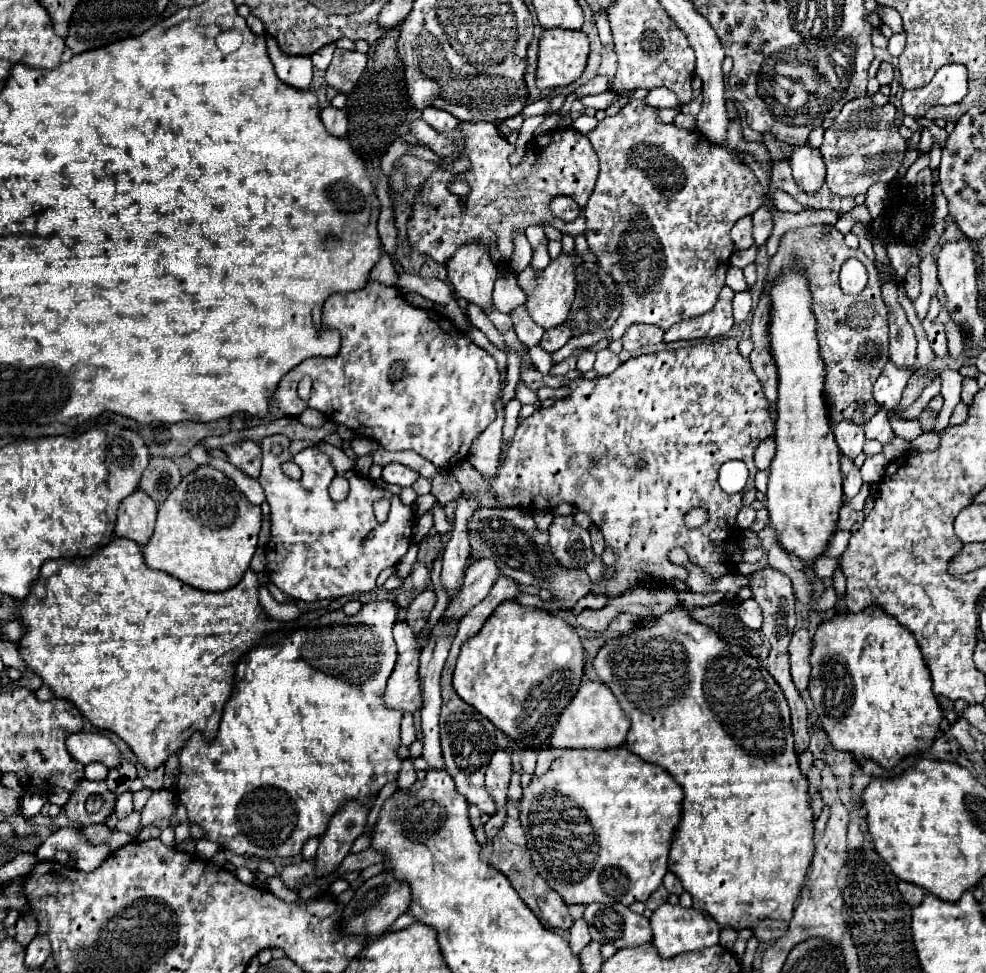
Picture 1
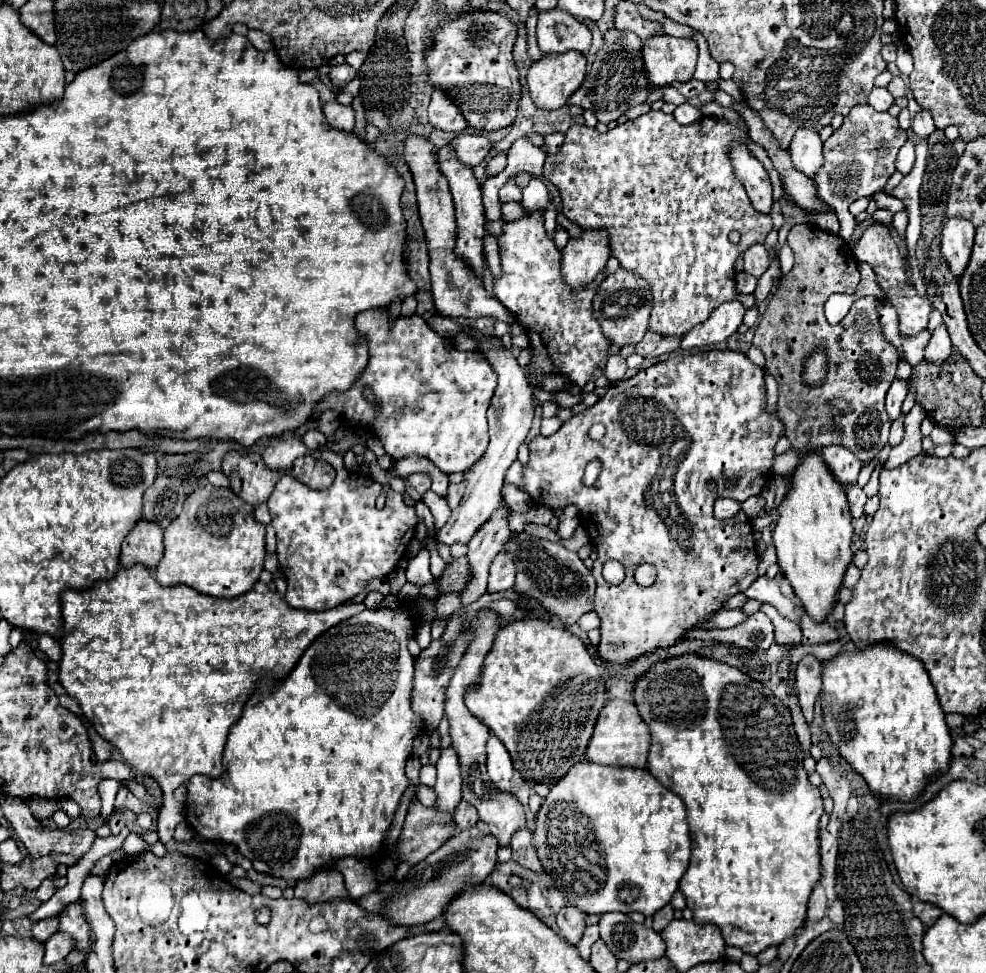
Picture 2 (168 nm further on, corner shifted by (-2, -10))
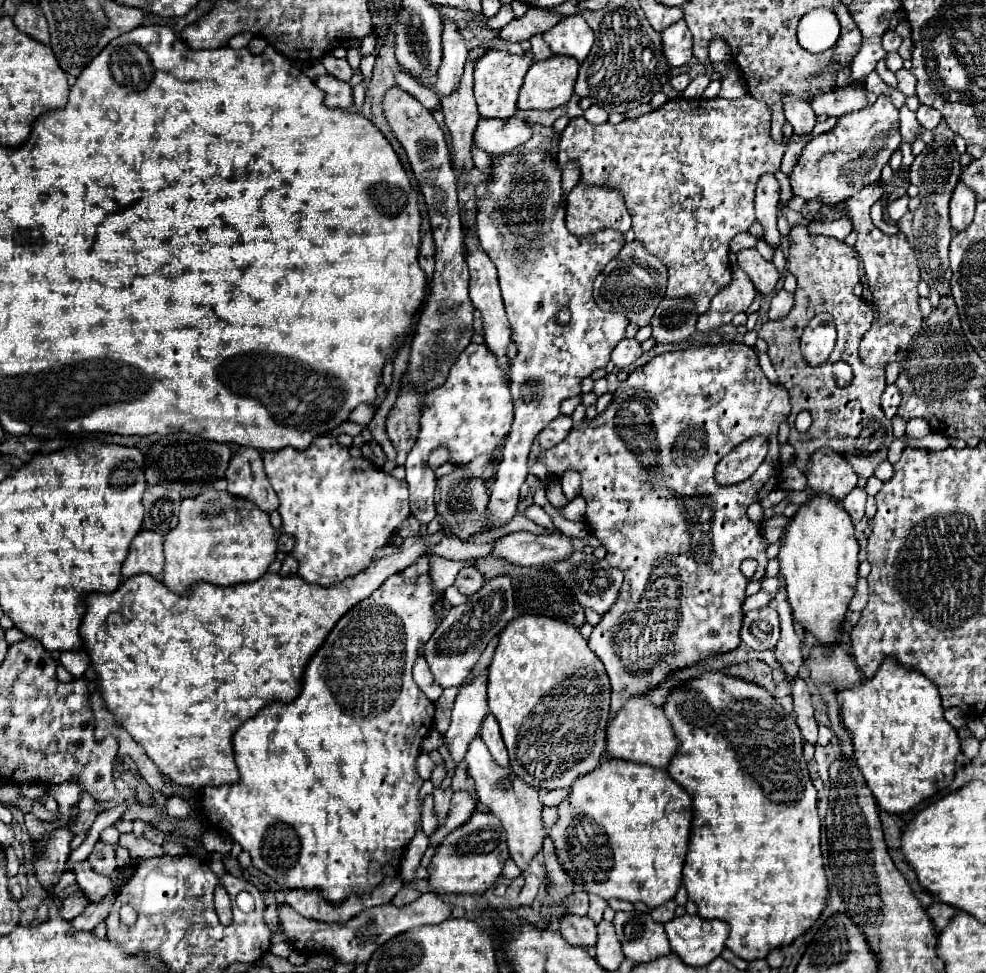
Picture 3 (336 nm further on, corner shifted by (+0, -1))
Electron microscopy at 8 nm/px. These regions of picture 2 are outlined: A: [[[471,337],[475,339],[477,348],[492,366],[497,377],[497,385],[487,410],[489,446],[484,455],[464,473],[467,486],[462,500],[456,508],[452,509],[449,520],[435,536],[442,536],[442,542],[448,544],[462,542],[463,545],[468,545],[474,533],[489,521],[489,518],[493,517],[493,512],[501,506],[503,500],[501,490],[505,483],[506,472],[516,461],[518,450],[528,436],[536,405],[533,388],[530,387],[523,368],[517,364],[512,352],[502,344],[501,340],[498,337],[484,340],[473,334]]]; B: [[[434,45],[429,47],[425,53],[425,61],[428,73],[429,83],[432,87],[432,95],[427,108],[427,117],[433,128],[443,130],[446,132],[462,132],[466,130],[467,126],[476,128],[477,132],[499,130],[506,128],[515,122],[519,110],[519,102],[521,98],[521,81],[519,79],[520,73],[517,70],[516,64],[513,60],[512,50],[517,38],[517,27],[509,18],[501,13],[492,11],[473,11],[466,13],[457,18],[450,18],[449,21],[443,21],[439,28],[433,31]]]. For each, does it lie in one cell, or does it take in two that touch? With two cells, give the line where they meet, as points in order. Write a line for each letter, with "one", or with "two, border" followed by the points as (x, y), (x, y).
A: one
B: two, border (432, 89), (442, 88), (454, 100), (467, 125)

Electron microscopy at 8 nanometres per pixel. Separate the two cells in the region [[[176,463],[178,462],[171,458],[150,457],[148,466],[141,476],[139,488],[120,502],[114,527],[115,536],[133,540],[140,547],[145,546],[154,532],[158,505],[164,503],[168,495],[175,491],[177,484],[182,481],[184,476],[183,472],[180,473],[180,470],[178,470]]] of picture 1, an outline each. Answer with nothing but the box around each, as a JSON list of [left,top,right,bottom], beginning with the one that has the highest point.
[[139,457,184,505],[114,488,157,547]]

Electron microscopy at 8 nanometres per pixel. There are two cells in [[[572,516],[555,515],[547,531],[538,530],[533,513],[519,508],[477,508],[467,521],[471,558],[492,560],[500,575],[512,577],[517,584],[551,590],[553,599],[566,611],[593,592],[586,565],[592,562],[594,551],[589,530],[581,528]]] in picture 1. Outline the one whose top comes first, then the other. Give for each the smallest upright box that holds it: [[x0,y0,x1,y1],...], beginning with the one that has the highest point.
[[467,508,593,611],[547,515,594,569]]

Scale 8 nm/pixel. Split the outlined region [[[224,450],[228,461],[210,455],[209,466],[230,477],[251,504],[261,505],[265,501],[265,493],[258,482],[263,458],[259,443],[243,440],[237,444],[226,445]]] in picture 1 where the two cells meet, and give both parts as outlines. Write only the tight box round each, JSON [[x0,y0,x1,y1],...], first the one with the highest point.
[[224,440,263,478],[209,456,265,505]]

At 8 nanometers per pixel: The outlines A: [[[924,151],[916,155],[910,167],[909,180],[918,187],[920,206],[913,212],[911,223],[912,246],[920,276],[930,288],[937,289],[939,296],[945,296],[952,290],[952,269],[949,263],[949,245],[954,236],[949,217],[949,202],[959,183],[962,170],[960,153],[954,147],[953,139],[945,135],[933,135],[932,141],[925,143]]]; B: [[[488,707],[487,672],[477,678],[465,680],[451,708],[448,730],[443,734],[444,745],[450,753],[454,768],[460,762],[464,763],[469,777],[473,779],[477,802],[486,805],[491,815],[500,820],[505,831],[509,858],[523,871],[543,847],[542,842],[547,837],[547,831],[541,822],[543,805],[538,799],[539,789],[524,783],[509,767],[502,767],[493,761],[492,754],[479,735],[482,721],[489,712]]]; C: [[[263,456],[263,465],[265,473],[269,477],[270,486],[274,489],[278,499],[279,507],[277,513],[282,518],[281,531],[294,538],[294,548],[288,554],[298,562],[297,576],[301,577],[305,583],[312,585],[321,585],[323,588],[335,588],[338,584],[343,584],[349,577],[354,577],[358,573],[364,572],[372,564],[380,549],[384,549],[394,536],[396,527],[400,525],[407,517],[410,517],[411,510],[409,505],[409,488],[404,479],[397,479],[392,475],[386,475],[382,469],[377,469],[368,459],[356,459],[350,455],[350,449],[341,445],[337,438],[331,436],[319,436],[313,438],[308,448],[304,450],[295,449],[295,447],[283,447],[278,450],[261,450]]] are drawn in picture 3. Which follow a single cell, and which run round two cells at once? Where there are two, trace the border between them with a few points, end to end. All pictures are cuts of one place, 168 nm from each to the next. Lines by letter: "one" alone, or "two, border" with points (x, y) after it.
A: one
B: two, border (478, 734), (468, 743), (463, 761)
C: one

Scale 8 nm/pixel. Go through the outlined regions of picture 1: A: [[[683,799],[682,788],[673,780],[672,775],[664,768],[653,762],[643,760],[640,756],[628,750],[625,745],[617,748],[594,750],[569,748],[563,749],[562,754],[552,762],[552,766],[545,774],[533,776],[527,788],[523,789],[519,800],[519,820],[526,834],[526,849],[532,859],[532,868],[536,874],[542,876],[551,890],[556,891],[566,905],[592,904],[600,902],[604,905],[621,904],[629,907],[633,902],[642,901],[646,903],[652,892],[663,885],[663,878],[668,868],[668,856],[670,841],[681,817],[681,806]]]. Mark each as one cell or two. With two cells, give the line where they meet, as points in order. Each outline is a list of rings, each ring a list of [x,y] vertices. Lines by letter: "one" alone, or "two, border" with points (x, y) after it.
A: one

